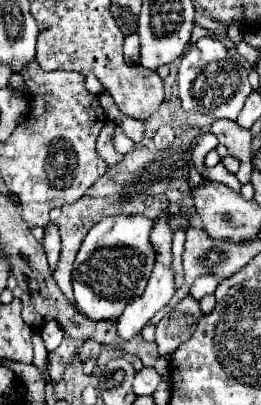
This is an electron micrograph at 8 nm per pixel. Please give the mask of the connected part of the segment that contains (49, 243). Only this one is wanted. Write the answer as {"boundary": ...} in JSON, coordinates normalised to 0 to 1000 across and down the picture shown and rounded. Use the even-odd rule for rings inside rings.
{"boundary":[[[184,553],[184,558],[169,563],[161,607],[169,607],[169,617],[176,617],[192,667],[207,667],[215,652],[222,652],[222,637],[230,637],[230,573],[222,573],[222,558],[215,558],[215,553]]]}

